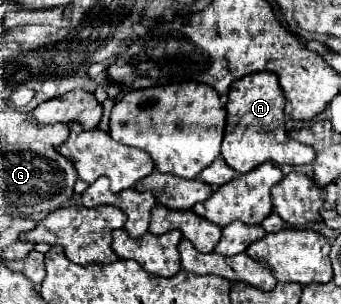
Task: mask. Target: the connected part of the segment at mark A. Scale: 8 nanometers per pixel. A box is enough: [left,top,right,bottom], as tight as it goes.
[223,72,315,174]

